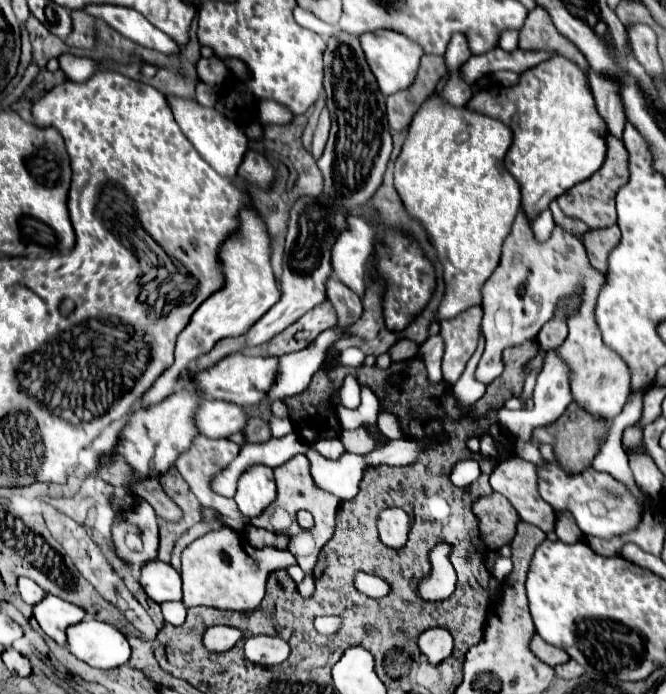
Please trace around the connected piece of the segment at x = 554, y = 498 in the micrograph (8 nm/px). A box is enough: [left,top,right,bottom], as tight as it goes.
[516,442,640,538]

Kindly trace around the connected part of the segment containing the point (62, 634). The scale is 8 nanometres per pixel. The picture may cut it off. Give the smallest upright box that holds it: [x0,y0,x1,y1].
[34,594,86,646]

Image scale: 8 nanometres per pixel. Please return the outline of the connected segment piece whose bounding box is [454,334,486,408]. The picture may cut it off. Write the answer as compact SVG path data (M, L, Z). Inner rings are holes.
M480 334L478 350L474 352L472 360L468 362L468 366L466 366L466 370L464 370L464 374L462 374L462 378L454 384L454 394L456 394L456 398L458 398L458 402L460 402L462 408L470 408L470 406L472 406L476 400L480 400L480 398L484 396L484 392L486 392L486 386L484 386L482 382L478 382L476 376L474 376L482 352L484 352L484 336Z

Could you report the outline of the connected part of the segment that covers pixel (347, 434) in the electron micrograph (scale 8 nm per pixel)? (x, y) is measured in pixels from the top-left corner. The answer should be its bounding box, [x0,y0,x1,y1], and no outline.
[340,428,376,454]

